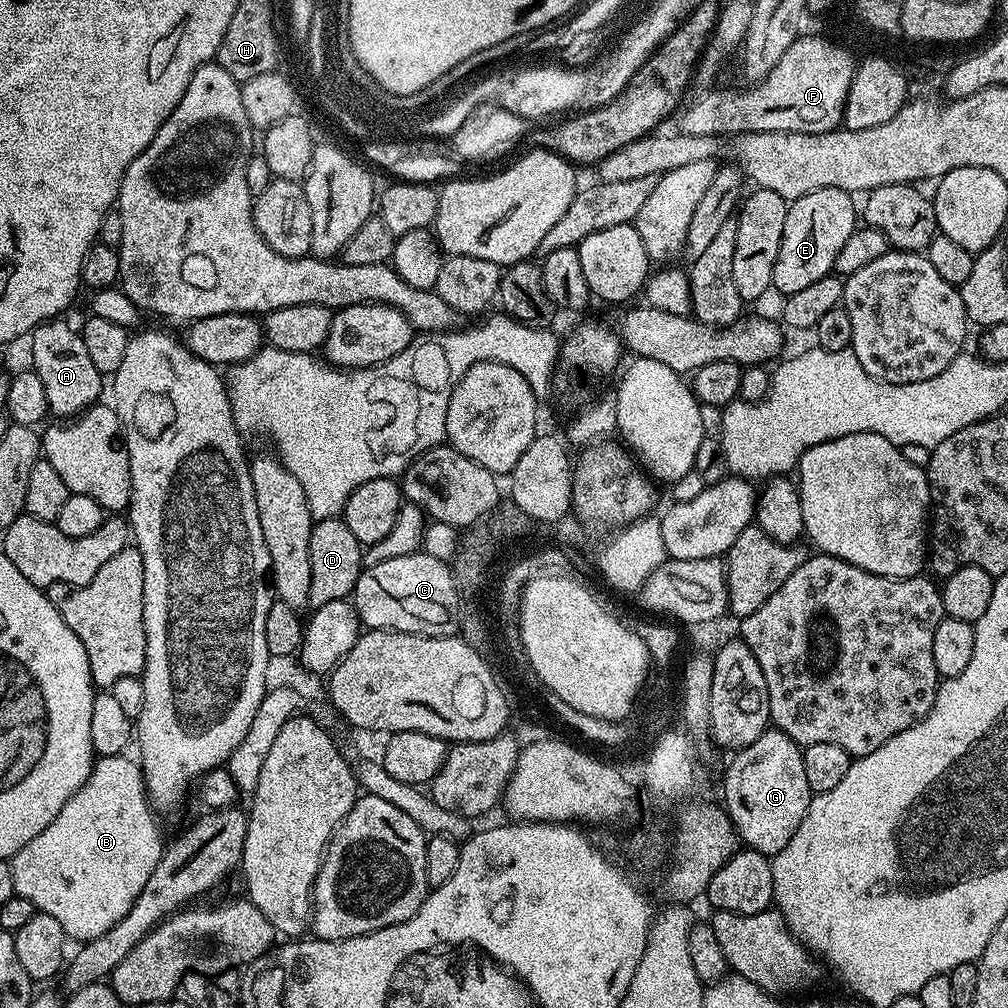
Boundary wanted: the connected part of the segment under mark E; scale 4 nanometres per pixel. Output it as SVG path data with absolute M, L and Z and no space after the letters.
M819 188L789 203L786 226L782 230L782 246L778 246L778 260L774 262L772 278L772 288L780 291L781 297L811 286L835 269L842 246L846 246L850 234L858 226L858 204L852 200L855 200L853 193L837 188Z

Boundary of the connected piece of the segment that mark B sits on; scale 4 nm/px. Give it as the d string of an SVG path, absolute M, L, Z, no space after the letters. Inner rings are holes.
M128 754L99 757L93 763L90 778L76 791L74 798L70 798L70 802L66 802L66 806L62 806L58 818L54 818L54 822L50 822L50 826L46 826L46 830L42 830L42 834L38 834L38 838L26 842L26 846L22 846L22 850L18 850L18 854L14 854L10 861L14 870L16 895L30 898L30 902L36 907L37 912L45 912L50 914L50 918L55 918L62 926L65 937L69 941L87 942L94 938L102 938L102 934L106 934L106 930L110 930L115 924L122 922L122 918L126 918L126 914L142 894L142 888L146 886L146 882L150 882L150 874L154 874L154 866L158 866L166 847L166 839L164 840L163 834L160 833L160 824L156 821L155 814L157 815L157 813L154 811L154 805L149 800L148 791L144 785L144 772L139 763L133 757L131 760L130 757L131 755Z

